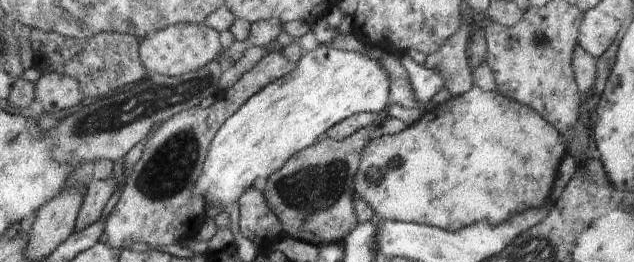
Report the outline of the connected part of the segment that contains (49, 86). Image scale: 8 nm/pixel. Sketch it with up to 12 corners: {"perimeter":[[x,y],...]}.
{"perimeter":[[44,73],[35,97],[48,113],[80,105],[80,83],[60,73]]}

